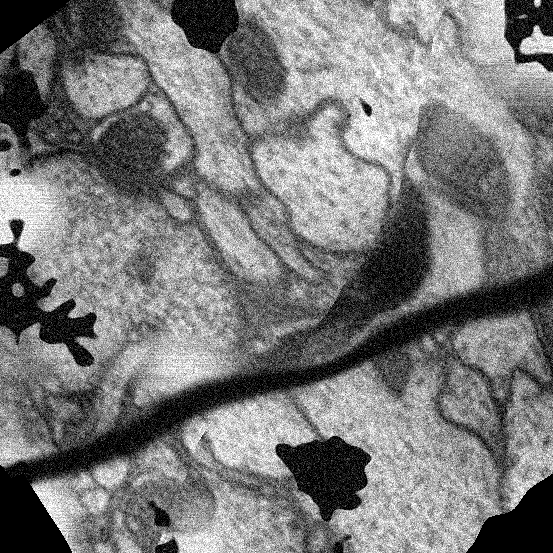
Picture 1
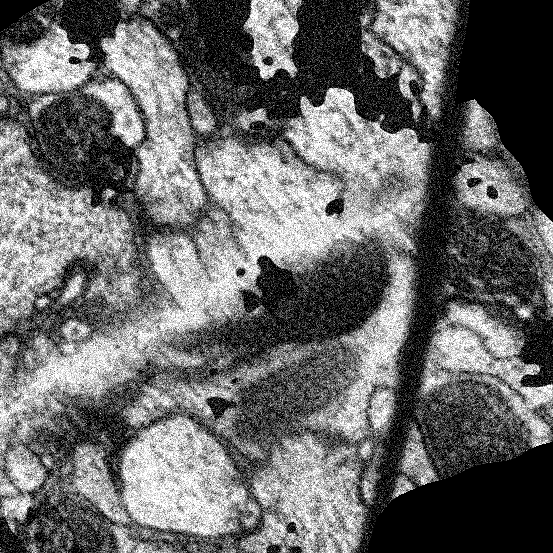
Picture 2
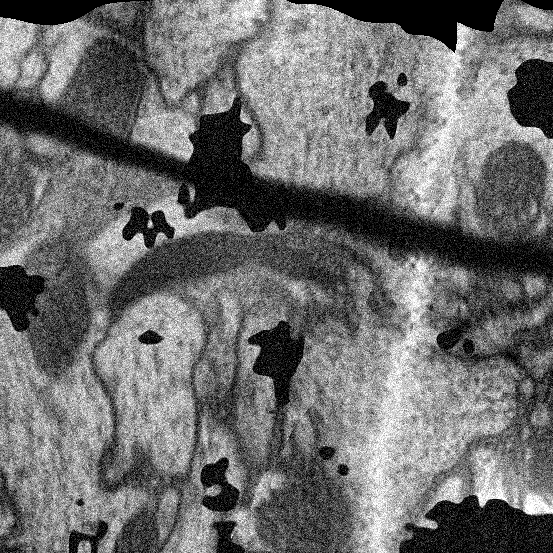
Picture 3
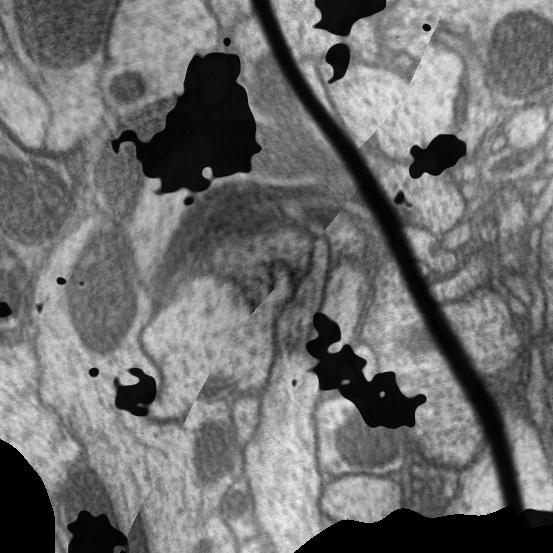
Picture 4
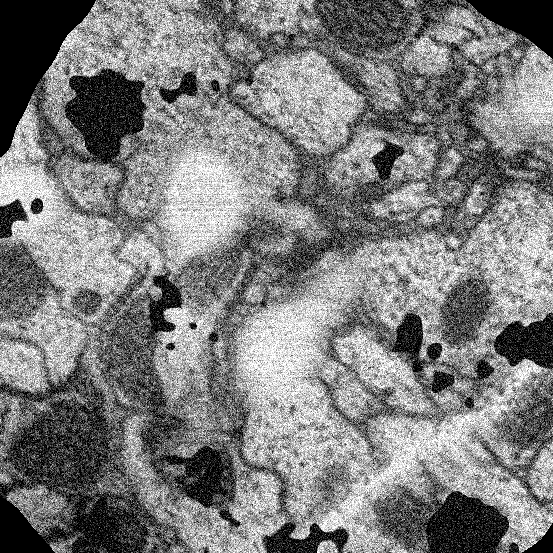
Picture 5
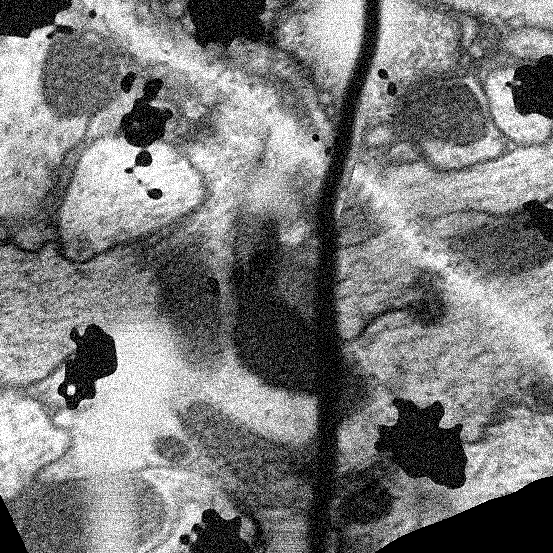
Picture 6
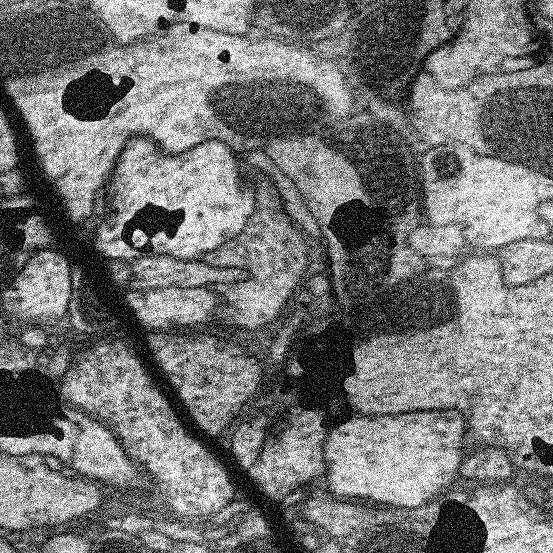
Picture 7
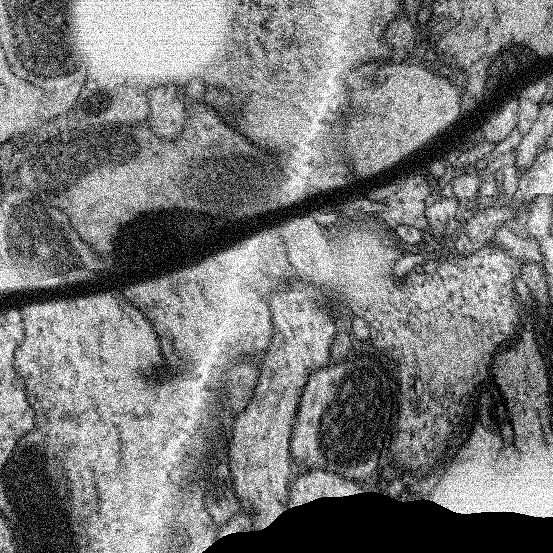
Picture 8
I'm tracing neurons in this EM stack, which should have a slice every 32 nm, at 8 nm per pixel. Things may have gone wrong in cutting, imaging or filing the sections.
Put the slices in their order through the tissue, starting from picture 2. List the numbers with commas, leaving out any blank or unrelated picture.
2, 8, 6, 3, 1, 4, 5, 7

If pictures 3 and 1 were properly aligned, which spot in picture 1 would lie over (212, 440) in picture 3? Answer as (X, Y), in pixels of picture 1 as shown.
(242, 183)

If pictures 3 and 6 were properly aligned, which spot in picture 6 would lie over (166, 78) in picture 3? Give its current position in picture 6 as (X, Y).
(43, 456)

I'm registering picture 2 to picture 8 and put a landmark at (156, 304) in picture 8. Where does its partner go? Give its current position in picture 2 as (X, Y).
(306, 182)

